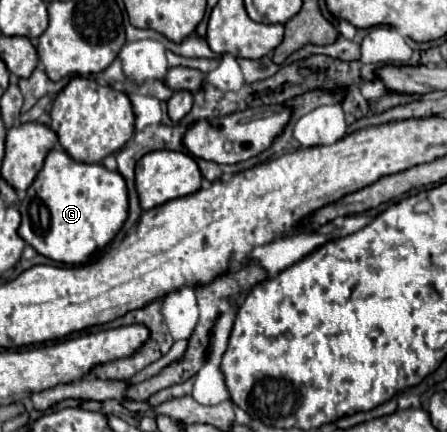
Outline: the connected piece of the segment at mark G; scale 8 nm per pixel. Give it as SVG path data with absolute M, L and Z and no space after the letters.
M53 149L45 157L45 165L27 189L25 199L19 205L21 224L19 235L41 255L67 265L83 265L87 263L93 253L107 247L107 243L121 231L125 219L127 219L129 199L127 199L127 187L125 179L117 171L109 171L107 167L95 163L75 163L63 149Z

